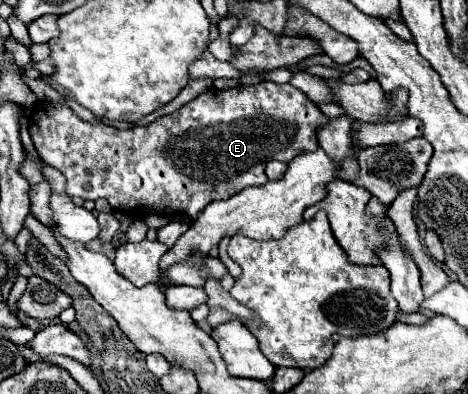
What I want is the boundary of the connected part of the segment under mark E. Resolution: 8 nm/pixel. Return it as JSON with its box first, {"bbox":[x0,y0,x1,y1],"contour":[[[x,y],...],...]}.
{"bbox":[28,80,328,220],"contour":[[[264,80],[232,90],[208,88],[174,114],[162,116],[148,126],[136,126],[130,130],[118,130],[106,124],[90,124],[80,120],[66,102],[40,100],[32,108],[28,130],[32,128],[32,142],[40,158],[66,176],[68,196],[78,196],[82,200],[106,198],[114,210],[134,218],[144,217],[144,212],[180,212],[196,220],[200,210],[210,202],[226,200],[248,186],[262,186],[266,182],[266,160],[274,158],[288,164],[294,156],[316,150],[316,132],[324,124],[328,124],[328,118],[314,102],[306,98],[304,92],[292,84]]]}

